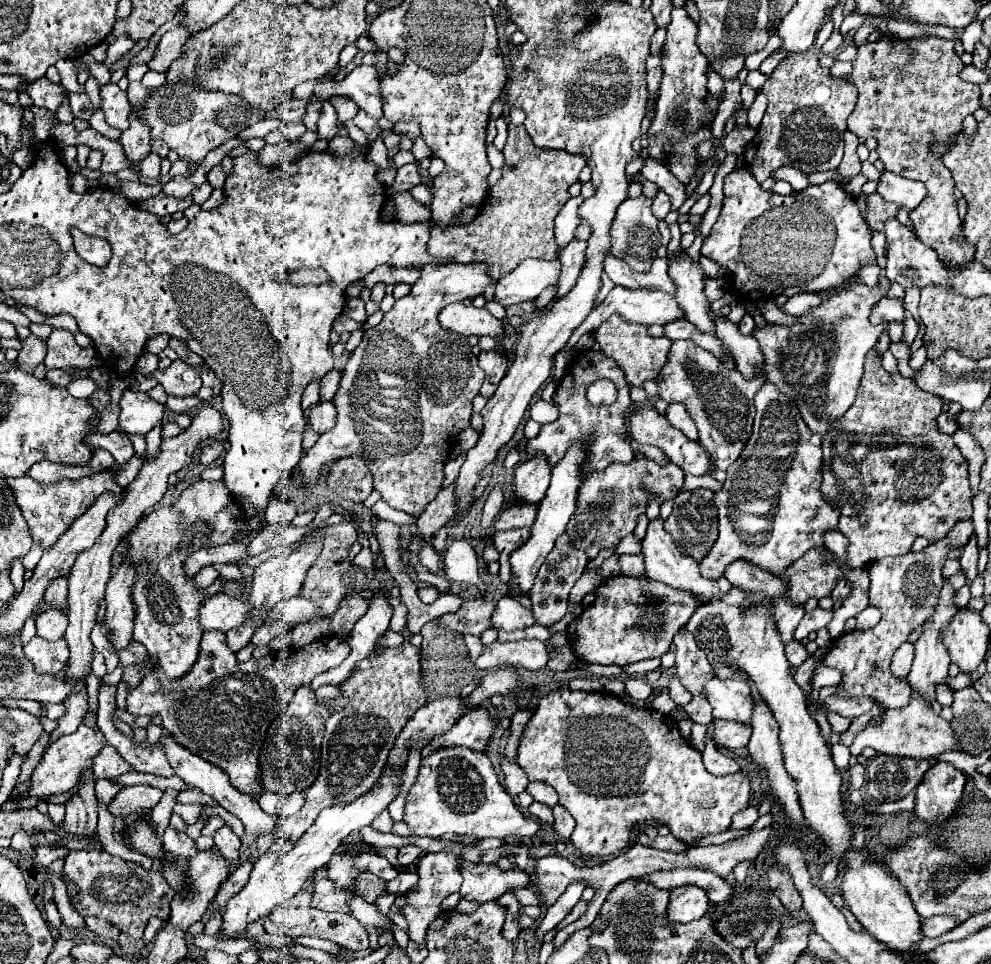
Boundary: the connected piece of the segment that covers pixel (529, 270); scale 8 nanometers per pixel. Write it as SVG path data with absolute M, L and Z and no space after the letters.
M525 259L525 263L499 279L495 287L495 301L499 301L503 307L509 307L537 299L547 287L557 289L559 273L559 259Z

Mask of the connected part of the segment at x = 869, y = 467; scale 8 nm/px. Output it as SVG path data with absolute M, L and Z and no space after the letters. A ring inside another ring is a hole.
M869 351L865 373L849 411L833 423L823 439L823 481L821 493L841 511L839 531L849 539L847 567L863 569L877 559L905 555L915 537L927 537L931 543L943 539L949 527L961 519L971 519L969 463L961 455L953 437L937 431L935 419L941 413L941 399L921 391L913 379L891 377L881 367L881 355Z

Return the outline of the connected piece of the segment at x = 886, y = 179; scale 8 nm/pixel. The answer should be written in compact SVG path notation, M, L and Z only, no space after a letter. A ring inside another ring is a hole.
M889 171L881 173L877 181L877 193L893 203L901 203L909 211L917 207L917 203L921 203L921 199L927 195L925 185L921 185L919 181L913 181Z

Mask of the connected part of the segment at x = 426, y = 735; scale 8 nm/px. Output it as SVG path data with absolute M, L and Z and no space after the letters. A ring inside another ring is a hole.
M445 697L431 703L425 703L403 727L403 731L397 735L395 745L389 753L385 769L389 769L389 775L401 767L405 767L409 753L415 745L429 741L433 743L443 733L447 733L453 723L463 715L461 713L463 701L459 697Z

